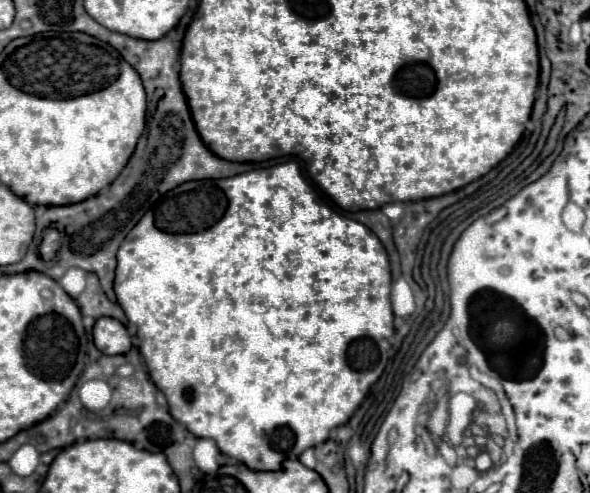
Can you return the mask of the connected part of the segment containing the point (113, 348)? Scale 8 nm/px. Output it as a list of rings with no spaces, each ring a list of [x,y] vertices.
[[[98,318],[94,324],[94,344],[102,354],[126,354],[132,346],[126,328],[116,318]]]

